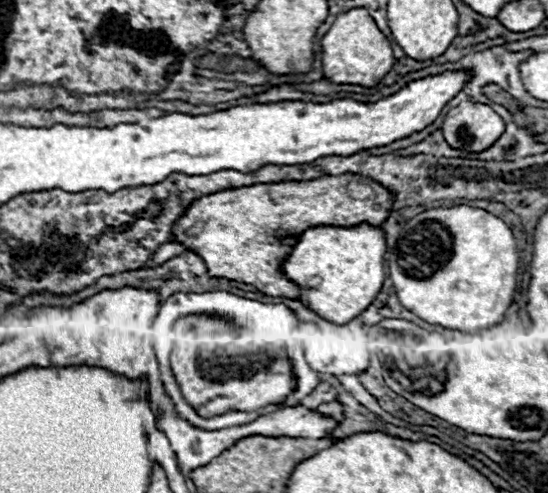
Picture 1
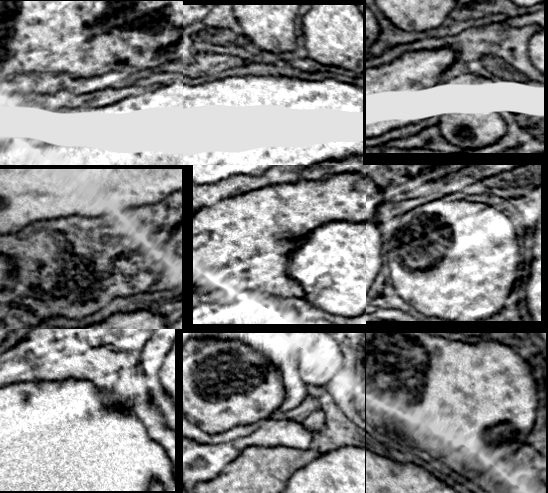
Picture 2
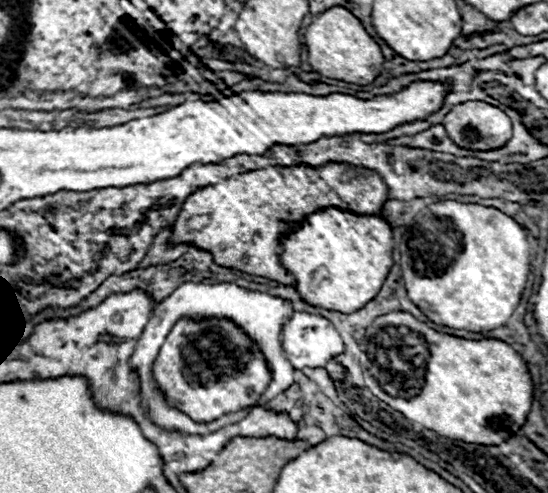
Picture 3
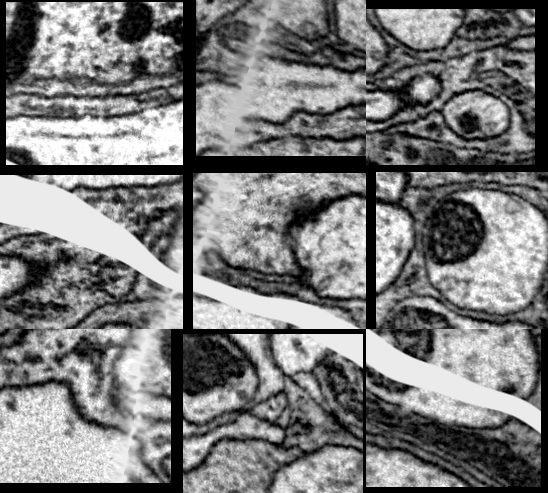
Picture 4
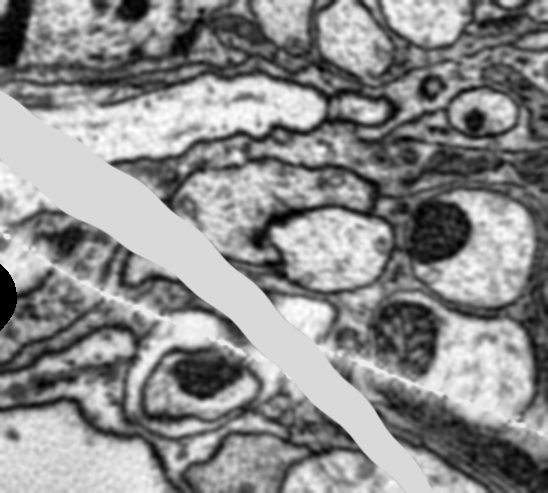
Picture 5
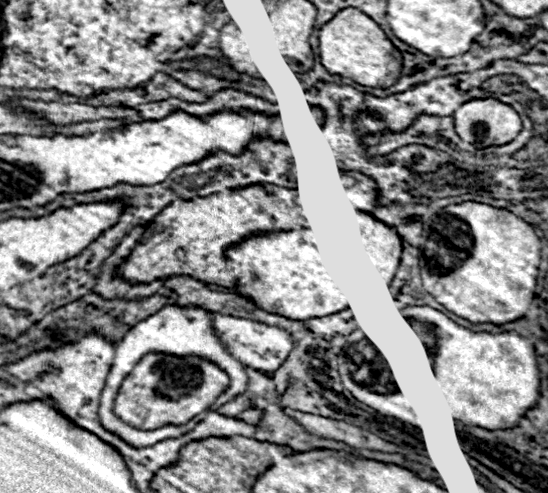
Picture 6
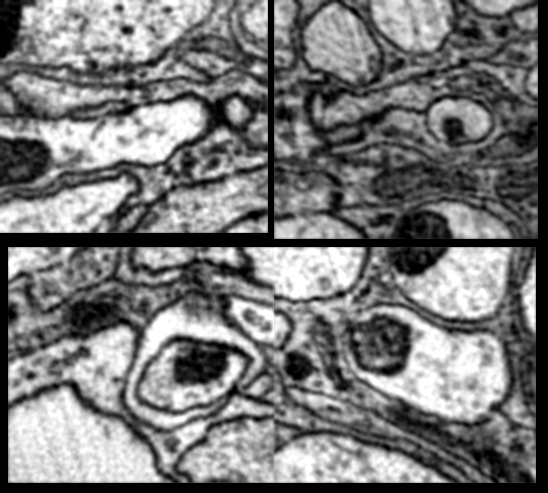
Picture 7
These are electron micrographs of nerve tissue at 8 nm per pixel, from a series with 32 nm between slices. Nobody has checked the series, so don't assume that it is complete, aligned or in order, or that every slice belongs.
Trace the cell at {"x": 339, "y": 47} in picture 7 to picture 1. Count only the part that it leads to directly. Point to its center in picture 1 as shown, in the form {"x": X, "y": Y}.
{"x": 353, "y": 50}

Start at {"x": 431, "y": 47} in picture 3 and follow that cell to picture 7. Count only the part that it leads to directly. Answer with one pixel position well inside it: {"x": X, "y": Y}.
{"x": 409, "y": 8}

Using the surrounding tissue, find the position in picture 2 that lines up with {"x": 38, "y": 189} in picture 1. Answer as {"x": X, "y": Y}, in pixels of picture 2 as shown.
{"x": 55, "y": 213}

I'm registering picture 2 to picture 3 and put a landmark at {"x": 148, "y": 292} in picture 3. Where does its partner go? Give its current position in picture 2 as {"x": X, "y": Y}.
{"x": 153, "y": 318}

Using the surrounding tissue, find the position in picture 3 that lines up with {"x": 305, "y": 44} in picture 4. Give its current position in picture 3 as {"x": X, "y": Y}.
{"x": 278, "y": 75}

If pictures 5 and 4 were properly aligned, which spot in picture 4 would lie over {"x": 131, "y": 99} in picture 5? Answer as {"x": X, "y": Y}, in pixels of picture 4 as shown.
{"x": 134, "y": 114}

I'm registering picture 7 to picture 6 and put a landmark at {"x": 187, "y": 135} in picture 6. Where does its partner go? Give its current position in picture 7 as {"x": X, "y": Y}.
{"x": 193, "y": 116}

